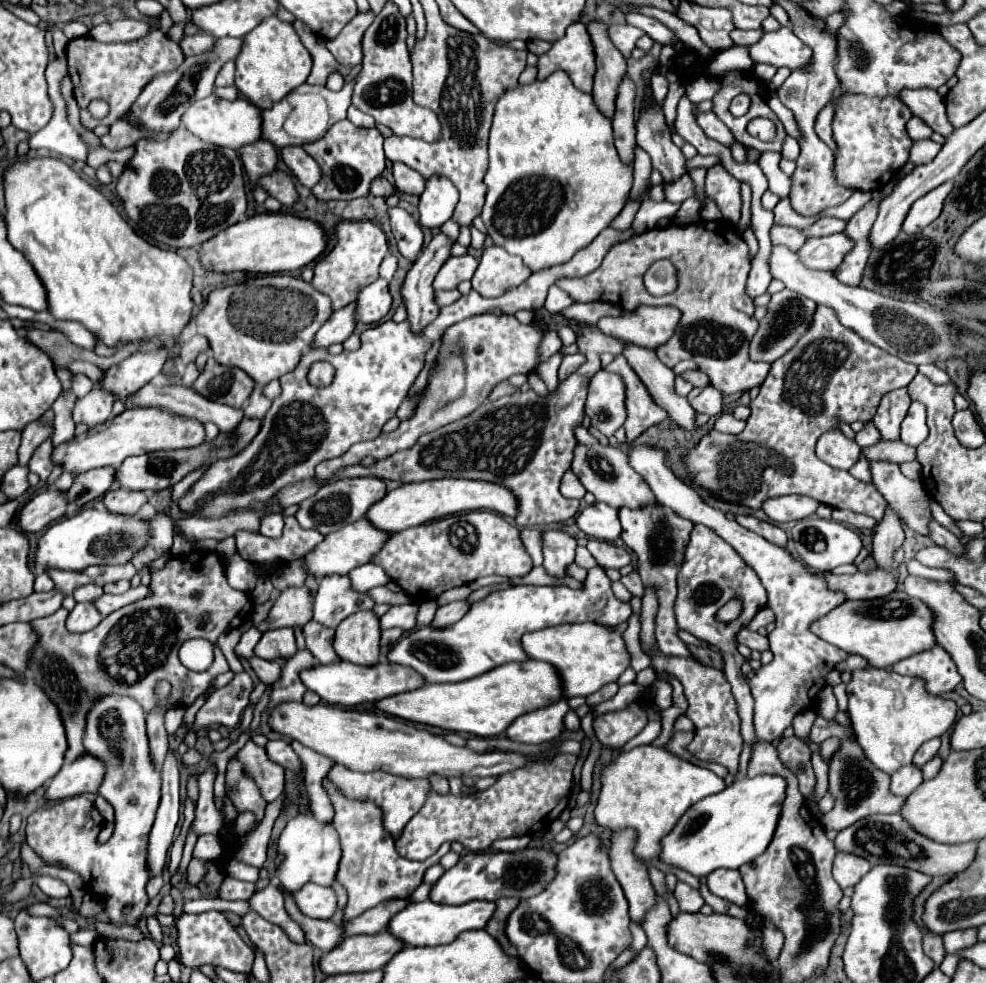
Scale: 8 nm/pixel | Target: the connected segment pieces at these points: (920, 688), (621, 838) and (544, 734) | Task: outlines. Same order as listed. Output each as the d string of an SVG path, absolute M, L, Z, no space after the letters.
M868 667L854 671L848 683L848 715L858 739L870 763L884 773L892 775L904 765L912 763L918 747L934 737L940 737L956 719L956 703L944 697L930 695L922 679L904 677L890 669Z
M618 829L618 833L612 833L610 865L630 903L632 921L642 925L650 905L654 905L656 891L650 883L648 865L634 857L634 829Z
M564 699L534 713L526 713L506 729L506 737L520 743L554 741L566 731L564 729L566 713L568 713L568 703Z

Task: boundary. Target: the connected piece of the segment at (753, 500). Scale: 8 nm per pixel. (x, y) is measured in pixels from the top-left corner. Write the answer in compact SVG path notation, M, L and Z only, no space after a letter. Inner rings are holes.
M818 305L810 329L806 329L806 333L794 345L794 349L790 349L778 361L772 363L758 397L750 401L752 415L748 417L746 429L738 435L724 435L712 429L708 435L700 437L700 443L694 449L690 449L686 465L694 477L694 485L706 487L726 501L742 503L752 509L760 509L768 497L796 493L808 495L818 503L838 509L850 509L854 513L864 513L880 521L888 503L878 493L878 489L874 489L872 483L858 481L848 471L832 469L830 465L816 457L814 449L818 437L822 433L828 433L828 429L838 429L840 423L872 421L880 397L884 397L892 389L908 387L916 373L918 373L916 365L906 363L886 353L884 349L878 349L876 345L860 341L860 337L852 329L846 329L838 321L838 317L834 317L832 309L826 309L826 305Z

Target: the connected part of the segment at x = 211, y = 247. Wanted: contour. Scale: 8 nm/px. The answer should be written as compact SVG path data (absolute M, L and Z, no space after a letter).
M260 213L248 217L198 247L200 261L212 271L246 271L246 273L286 273L298 271L316 261L328 245L324 227L312 219L300 219L290 213Z

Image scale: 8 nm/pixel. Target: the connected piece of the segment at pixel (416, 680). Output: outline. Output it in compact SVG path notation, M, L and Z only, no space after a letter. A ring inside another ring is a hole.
M348 661L316 665L314 669L302 671L302 683L306 685L306 689L318 693L322 701L332 703L332 705L344 705L344 707L354 707L360 703L376 703L380 699L406 693L406 691L414 691L426 685L420 673L414 673L414 669L394 665L390 661L380 661L378 665L370 665L370 667L354 665Z

